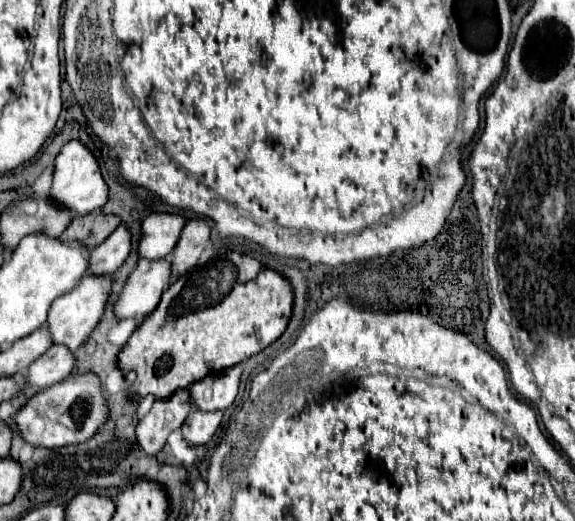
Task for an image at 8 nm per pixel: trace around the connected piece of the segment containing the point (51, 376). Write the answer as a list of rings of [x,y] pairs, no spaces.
[[[54,344],[42,358],[38,358],[34,364],[30,364],[26,372],[26,382],[32,388],[48,388],[72,374],[76,366],[76,354],[64,346],[64,344]]]

